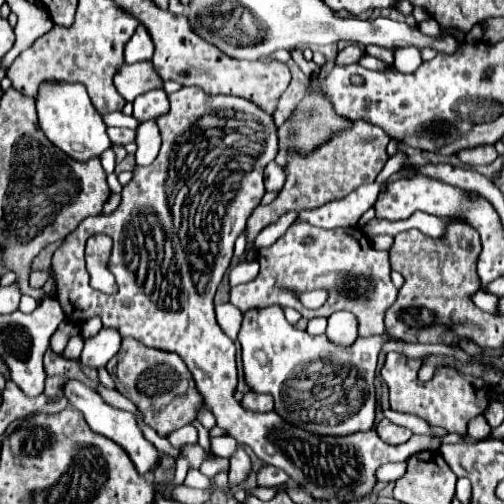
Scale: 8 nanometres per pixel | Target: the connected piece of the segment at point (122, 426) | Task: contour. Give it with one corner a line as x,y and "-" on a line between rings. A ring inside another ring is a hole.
69,380
69,382
65,384
65,390
63,390
63,392
65,392
69,404
71,404
73,408
77,408
77,410
85,416
85,420
87,420
87,424
89,424
89,428
91,428
93,432
103,434
103,436
107,436
109,440
117,442
117,444
129,454
129,458
133,460
133,464
135,464
135,468
137,468
139,474
151,474
151,472
159,466
159,460
161,460
159,450
157,450
149,440
143,438
143,434
141,434
141,430
139,430
139,426
137,426
137,422
135,422
135,416
133,416
131,412
123,412
123,410
111,408
109,404
103,402
103,398
101,398
95,390
87,388
85,384
81,384
81,382
77,382
77,380

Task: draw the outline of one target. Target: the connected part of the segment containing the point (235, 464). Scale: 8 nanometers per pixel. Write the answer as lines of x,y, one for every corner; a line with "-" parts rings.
237,446
235,454
229,458
231,462
231,470
229,470
229,482
233,486
241,484
249,474
251,474
251,460
247,456
247,452
243,450
243,446

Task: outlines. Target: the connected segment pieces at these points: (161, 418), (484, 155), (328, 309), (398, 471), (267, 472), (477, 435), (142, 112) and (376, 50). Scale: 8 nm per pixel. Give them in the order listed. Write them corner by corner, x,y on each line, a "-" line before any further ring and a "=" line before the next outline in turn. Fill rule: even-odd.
123,338
121,340
121,350
117,352
117,356
107,364
107,372
113,378
119,378
119,392
125,394
145,416
143,420
157,430
159,436
167,436
171,430
177,430
189,422
195,420
195,412
199,406
203,406
201,396
197,396
197,388
193,384
193,378
189,376
189,370
185,368
183,360
177,354
171,352
157,352
153,348
147,348
145,344
141,344
139,340
133,338
=
491,144
469,148
469,150
459,150
457,158
465,164
491,164
497,158
497,150
=
293,222
289,230
269,248
257,252
261,272
253,282
239,284
231,288
231,304
241,312
253,308
281,306
295,308
303,318
329,318
335,310
347,310
357,316
359,336
387,334
383,316
387,308
397,300
397,288
391,282
389,254
385,250
375,250
359,228
315,228
305,222
-
323,288
329,292
325,306
317,310
307,310
291,294
291,290
317,290
=
399,462
399,464
381,466
381,470
375,472
375,478
377,478
377,482
393,482
403,474
405,474
405,462
=
265,466
257,476
259,486
279,486
281,482
287,482
287,480
289,480
289,476
273,466
=
477,416
475,420
471,420
467,428
469,428
469,436
475,440
489,438
489,434
491,434
491,426
487,424
487,420
483,416
=
153,88
149,92
143,92
141,96
135,98
133,102
133,116
139,122
145,120
153,120
153,116
165,114
169,110
169,102
167,102
167,94
161,88
=
367,46
367,52
369,56
375,56
387,64
393,64
393,54
395,54
395,48
381,48
381,46

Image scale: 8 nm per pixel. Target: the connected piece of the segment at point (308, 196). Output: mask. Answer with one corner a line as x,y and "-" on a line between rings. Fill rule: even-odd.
351,120
347,128
335,132
327,142
319,144
309,154
297,154
295,150
289,150
287,164
283,168
287,180
271,204
257,206
251,212
245,226
247,244
251,244
263,228
275,224
283,214
291,210
293,212
311,210
327,202
341,200
361,184
373,182
389,158
387,144
389,144
389,134
385,134
385,130
365,120

